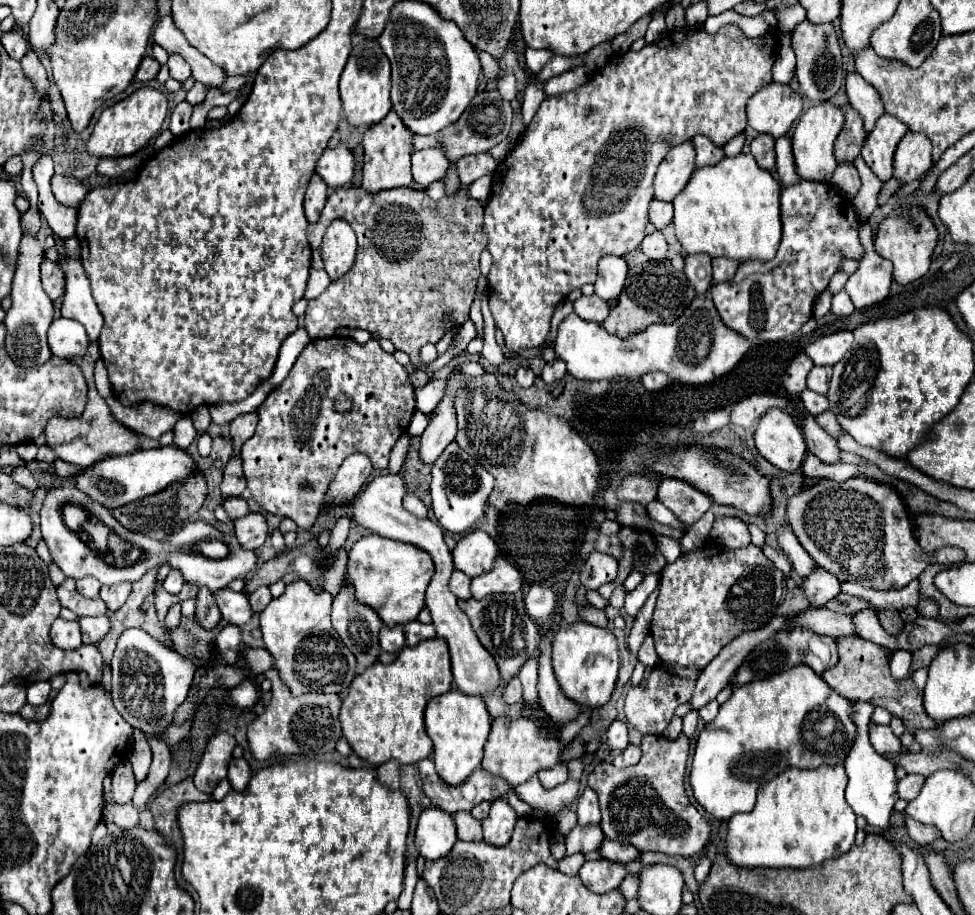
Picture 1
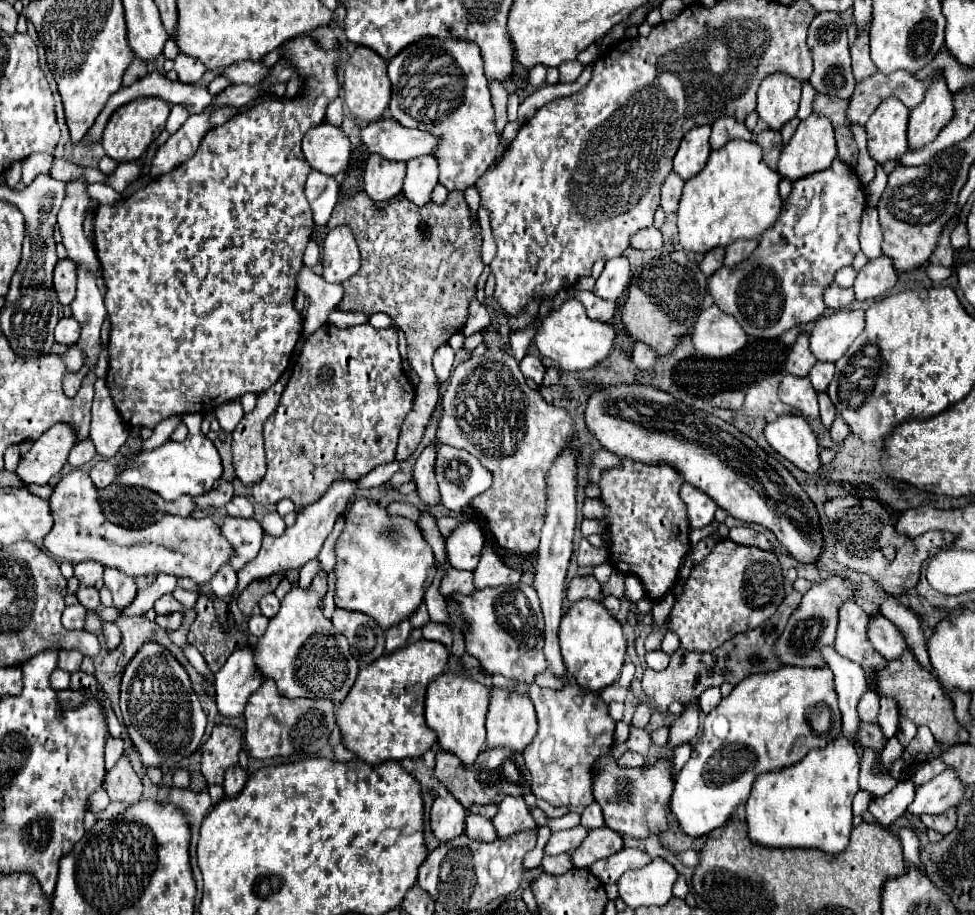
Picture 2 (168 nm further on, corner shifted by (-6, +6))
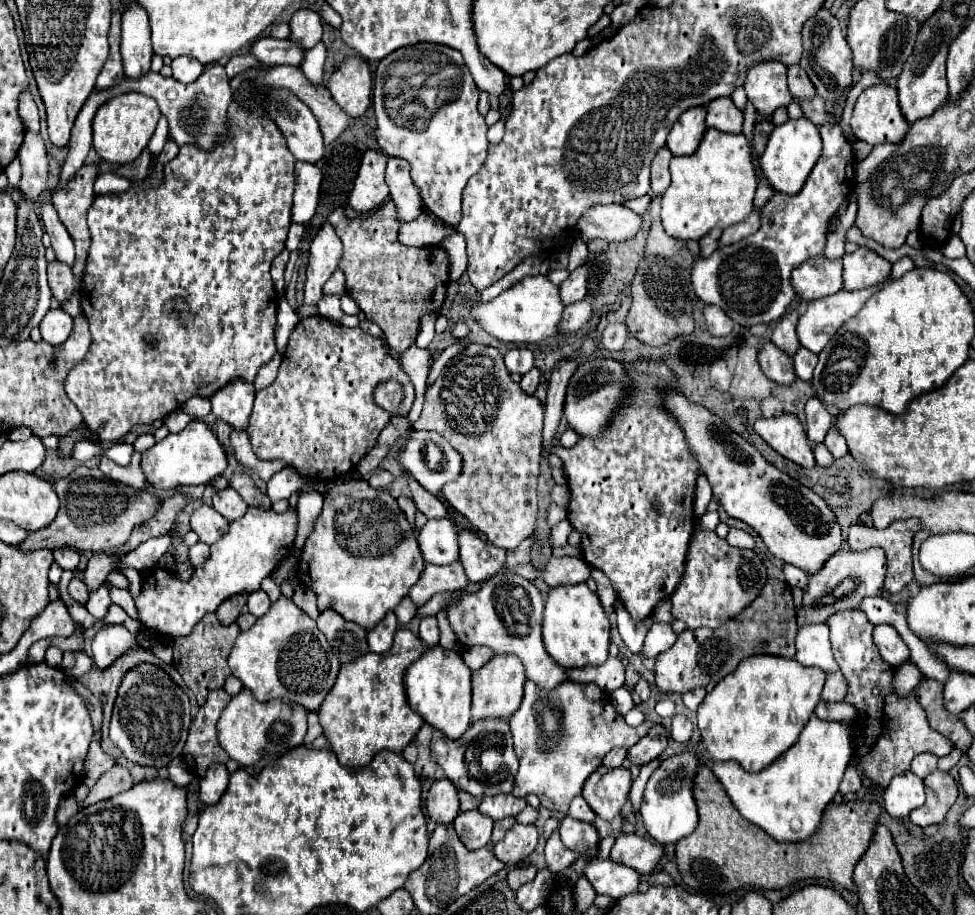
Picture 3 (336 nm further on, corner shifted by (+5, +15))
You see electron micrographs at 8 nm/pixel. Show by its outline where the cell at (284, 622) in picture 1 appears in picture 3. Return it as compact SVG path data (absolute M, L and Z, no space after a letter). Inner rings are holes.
M281 595L251 629L239 633L229 655L229 667L231 673L241 679L243 687L253 691L255 699L283 699L315 711L337 679L339 659L335 657L327 637L319 633L317 623L297 607L291 597Z

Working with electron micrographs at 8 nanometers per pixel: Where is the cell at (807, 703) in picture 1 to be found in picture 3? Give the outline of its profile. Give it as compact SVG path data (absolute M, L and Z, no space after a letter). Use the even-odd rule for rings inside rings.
M751 655L731 673L731 677L723 677L697 709L701 741L687 747L683 753L665 759L645 787L641 817L647 833L659 843L677 843L695 831L699 823L693 795L695 773L701 765L707 765L707 761L733 759L739 761L743 769L757 773L779 759L785 749L795 745L801 729L821 701L825 675L823 669L799 665L795 659Z

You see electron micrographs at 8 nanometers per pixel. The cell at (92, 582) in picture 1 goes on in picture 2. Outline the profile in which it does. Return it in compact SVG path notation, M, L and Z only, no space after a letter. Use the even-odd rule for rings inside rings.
M78 562L74 564L74 576L78 578L80 584L86 584L86 586L96 586L100 582L104 574L104 566L98 564L98 562Z

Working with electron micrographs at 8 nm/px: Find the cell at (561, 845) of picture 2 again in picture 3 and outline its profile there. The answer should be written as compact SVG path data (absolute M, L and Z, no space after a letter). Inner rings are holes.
M517 823L495 845L495 857L503 861L507 867L513 867L535 851L537 841L539 841L539 829L535 825Z

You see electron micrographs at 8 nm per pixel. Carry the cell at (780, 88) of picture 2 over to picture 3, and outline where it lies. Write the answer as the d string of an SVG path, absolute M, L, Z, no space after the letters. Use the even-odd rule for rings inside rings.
M763 61L747 71L743 85L755 111L771 117L775 109L787 107L793 97L787 89L787 67L779 61Z

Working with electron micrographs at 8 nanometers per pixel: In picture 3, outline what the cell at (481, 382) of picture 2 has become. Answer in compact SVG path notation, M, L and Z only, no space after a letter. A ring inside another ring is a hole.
M471 343L459 355L455 355L437 381L425 393L425 405L421 417L413 423L413 429L431 429L443 435L465 459L463 473L457 481L443 487L443 497L465 515L471 525L487 535L493 545L513 551L521 541L529 539L535 531L537 517L537 477L541 461L541 431L543 431L545 407L535 395L523 393L523 389L513 383L503 355L499 349Z

